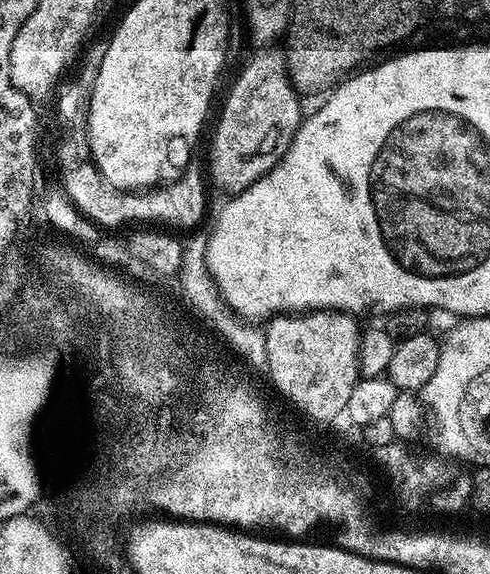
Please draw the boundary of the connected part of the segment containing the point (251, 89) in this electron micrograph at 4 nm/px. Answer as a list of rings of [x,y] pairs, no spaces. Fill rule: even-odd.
[[[264,50],[260,56],[254,56],[242,68],[242,73],[234,80],[226,101],[222,104],[222,113],[218,116],[218,125],[214,128],[214,137],[210,140],[209,183],[215,184],[225,194],[237,194],[244,191],[252,182],[256,182],[265,172],[271,172],[281,162],[288,146],[294,141],[304,119],[299,93],[290,83],[290,74],[286,71],[286,57],[281,51]]]

